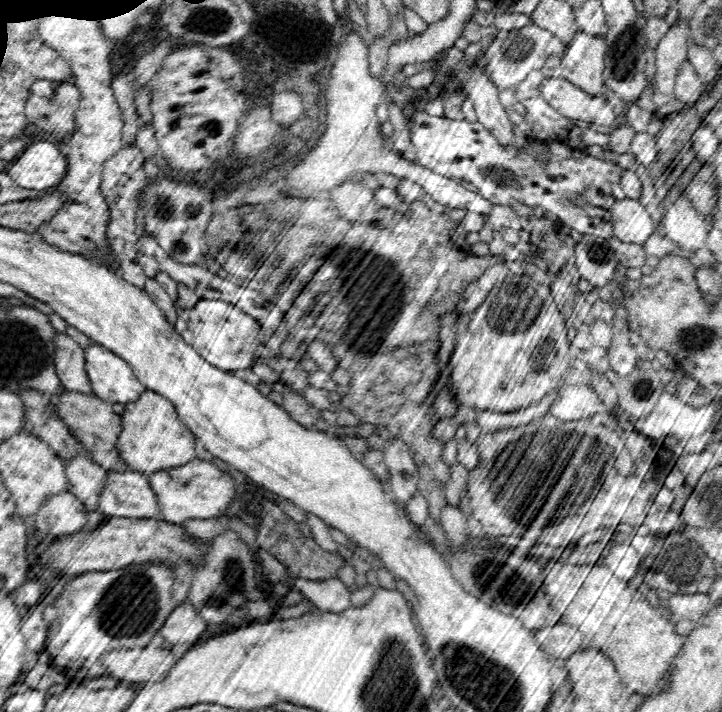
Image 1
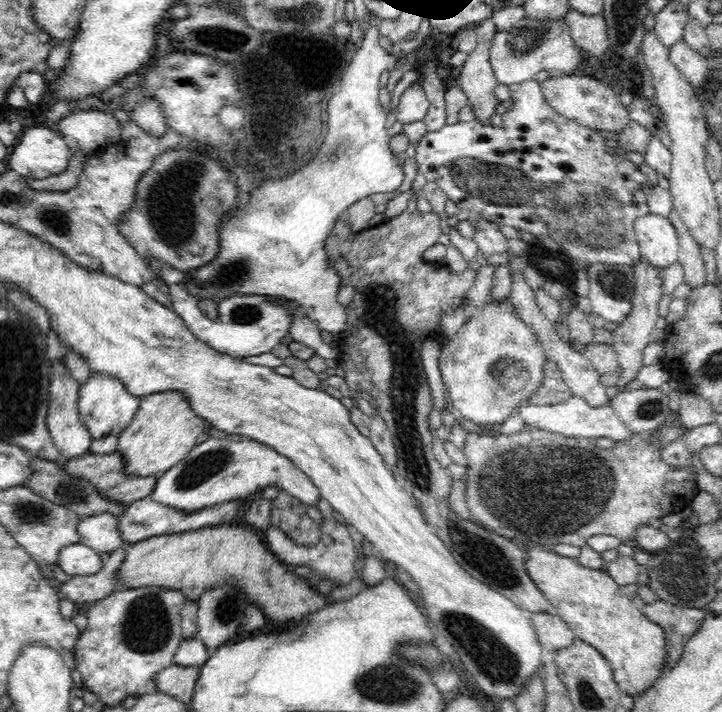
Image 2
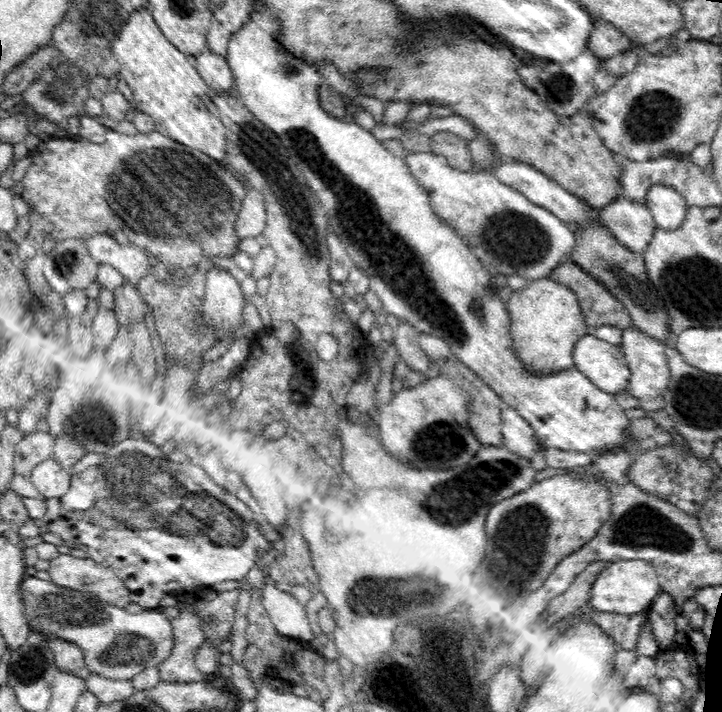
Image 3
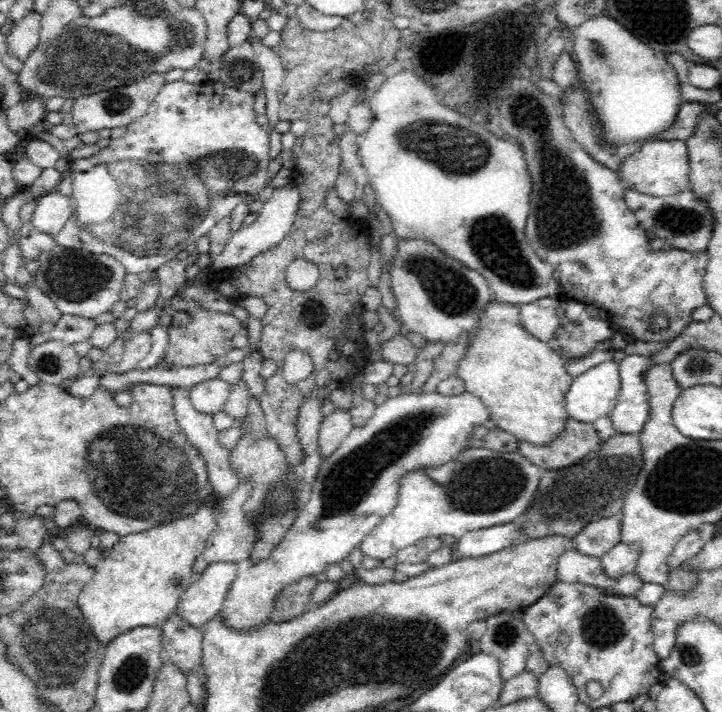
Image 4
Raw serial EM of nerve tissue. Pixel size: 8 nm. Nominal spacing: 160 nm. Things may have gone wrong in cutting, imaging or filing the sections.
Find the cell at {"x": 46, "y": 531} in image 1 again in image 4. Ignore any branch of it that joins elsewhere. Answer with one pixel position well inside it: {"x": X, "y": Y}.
{"x": 621, "y": 560}

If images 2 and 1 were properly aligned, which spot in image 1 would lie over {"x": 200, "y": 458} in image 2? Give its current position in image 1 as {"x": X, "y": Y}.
{"x": 199, "y": 469}

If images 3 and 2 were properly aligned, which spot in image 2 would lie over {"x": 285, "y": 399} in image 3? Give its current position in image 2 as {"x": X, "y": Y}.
{"x": 408, "y": 292}

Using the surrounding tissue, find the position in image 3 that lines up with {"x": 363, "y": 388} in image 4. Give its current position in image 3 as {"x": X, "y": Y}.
{"x": 357, "y": 323}

